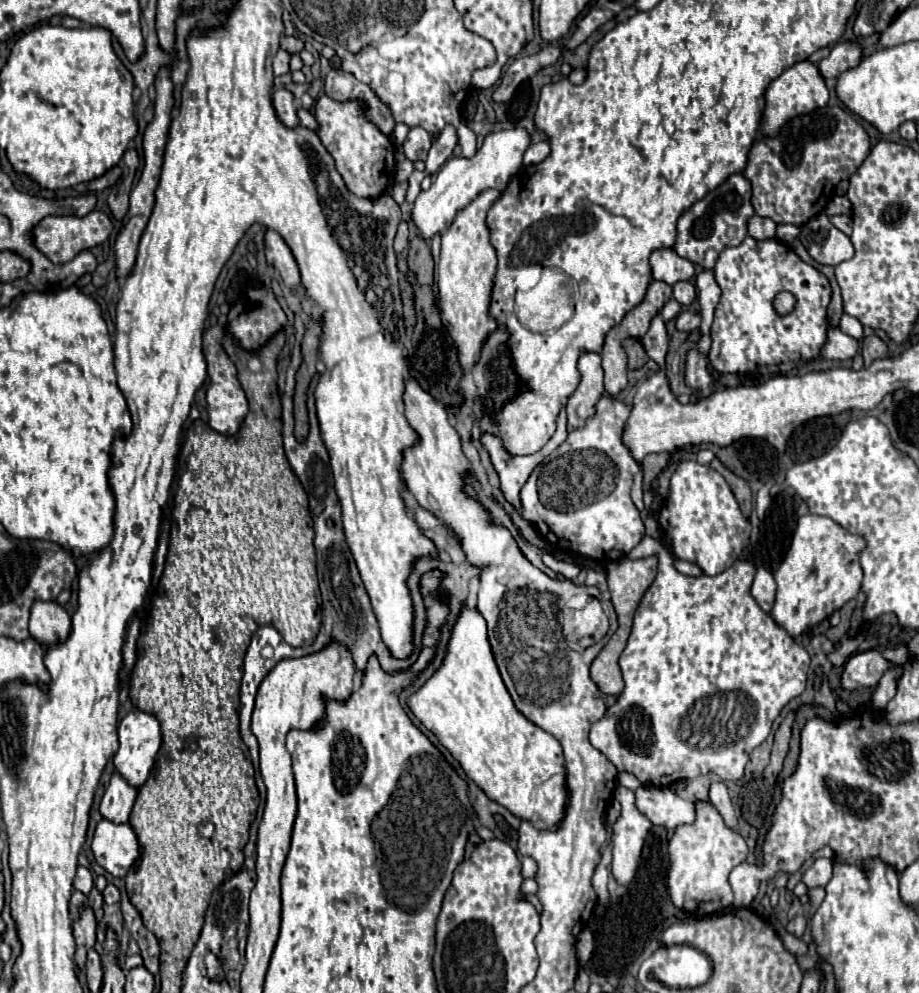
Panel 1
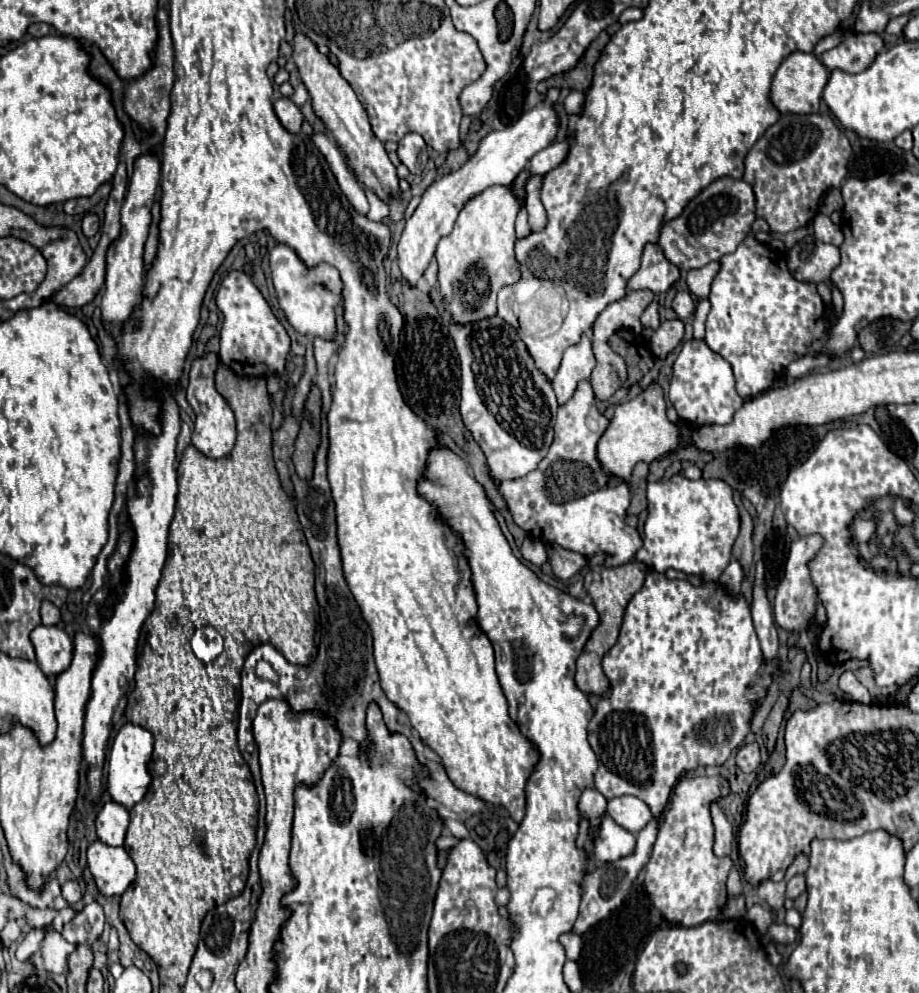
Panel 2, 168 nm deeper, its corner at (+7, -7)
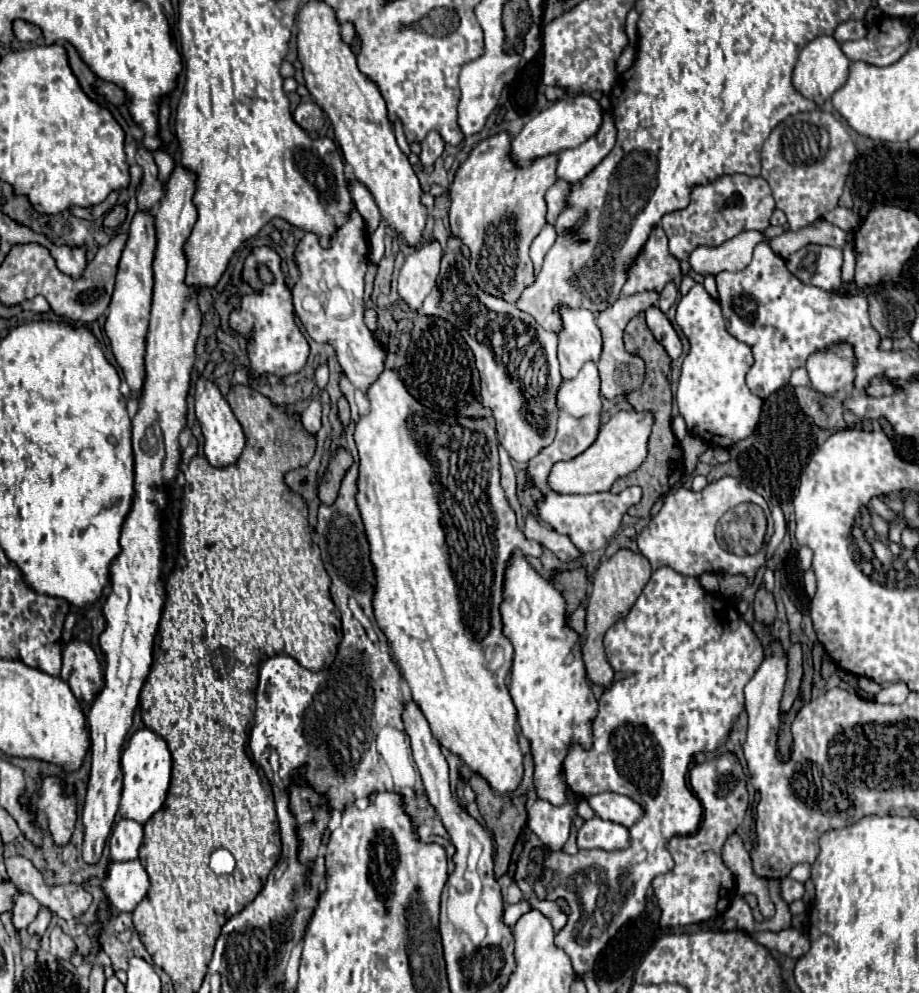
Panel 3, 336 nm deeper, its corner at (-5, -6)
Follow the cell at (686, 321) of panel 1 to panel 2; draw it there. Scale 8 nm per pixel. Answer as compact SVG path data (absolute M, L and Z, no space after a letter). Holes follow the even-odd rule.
M672 319L672 321L664 321L660 323L658 329L642 329L644 339L650 343L652 353L658 359L666 359L666 355L682 341L684 335L684 325L680 319Z

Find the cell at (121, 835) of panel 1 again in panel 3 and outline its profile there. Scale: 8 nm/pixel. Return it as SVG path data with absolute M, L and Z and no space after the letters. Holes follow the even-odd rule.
M108 860L108 872L106 880L102 884L108 900L120 910L120 912L132 912L136 904L146 896L148 892L148 874L142 862L130 860L130 862L110 862Z

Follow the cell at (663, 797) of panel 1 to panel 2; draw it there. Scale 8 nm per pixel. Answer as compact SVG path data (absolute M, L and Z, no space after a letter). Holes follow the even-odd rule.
M638 797L608 799L606 813L630 833L638 833L650 821L650 809Z

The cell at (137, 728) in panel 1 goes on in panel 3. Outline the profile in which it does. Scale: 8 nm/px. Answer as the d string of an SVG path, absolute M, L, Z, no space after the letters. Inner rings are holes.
M148 728L138 730L122 752L124 790L122 790L120 810L118 810L120 816L144 824L154 812L158 812L166 800L166 792L170 784L170 768L172 768L172 758L166 740Z

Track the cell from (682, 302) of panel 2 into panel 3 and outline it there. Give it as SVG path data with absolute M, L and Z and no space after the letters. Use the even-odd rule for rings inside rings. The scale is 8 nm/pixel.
M694 284L692 290L682 296L676 308L676 322L690 342L676 390L678 410L690 434L706 440L710 446L728 448L754 432L762 412L762 398L754 396L744 380L754 362L752 350L726 332L720 304L710 298L702 284Z

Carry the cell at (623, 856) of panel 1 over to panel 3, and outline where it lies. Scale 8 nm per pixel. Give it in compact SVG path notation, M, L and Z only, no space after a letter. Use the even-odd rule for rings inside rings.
M598 816L586 820L578 830L578 846L580 848L600 848L606 852L624 850L630 846L630 832L626 826L616 822L606 822Z

